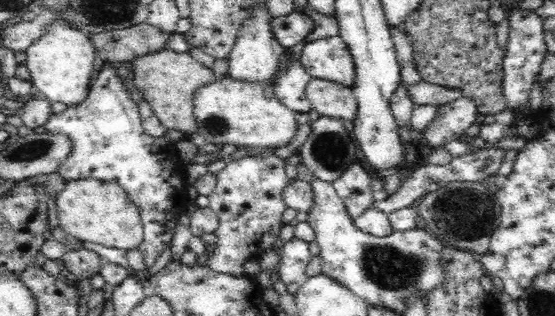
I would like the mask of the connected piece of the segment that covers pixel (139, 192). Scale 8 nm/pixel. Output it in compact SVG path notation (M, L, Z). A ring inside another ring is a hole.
M104 62L86 98L80 104L69 106L61 113L54 113L45 125L47 132L61 134L71 140L68 158L58 165L57 170L64 179L71 181L88 178L116 183L128 193L130 201L138 207L142 217L143 239L138 248L142 253L145 268L148 269L160 256L162 250L171 246L172 236L180 222L180 216L182 217L182 212L190 204L186 197L188 183L184 175L187 164L179 160L174 143L168 143L163 137L156 138L144 131L138 103L132 99L126 87L126 85L130 87L130 84L127 81L120 81L118 68L118 65L110 67Z

